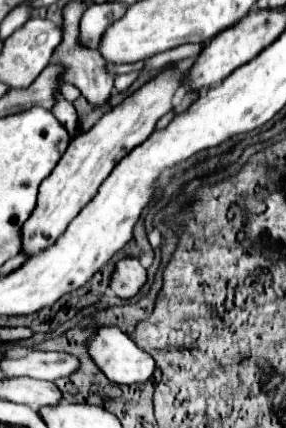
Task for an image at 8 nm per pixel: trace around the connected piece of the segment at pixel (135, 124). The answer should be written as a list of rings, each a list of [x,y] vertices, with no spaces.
[[[177,67],[163,71],[153,81],[129,95],[121,105],[107,111],[89,131],[71,139],[63,159],[39,187],[37,207],[21,229],[21,253],[33,257],[57,243],[57,239],[67,231],[69,223],[97,195],[101,183],[109,177],[119,159],[143,143],[155,131],[155,123],[167,111],[171,111],[171,97],[183,85],[179,79],[183,79],[183,73]]]

